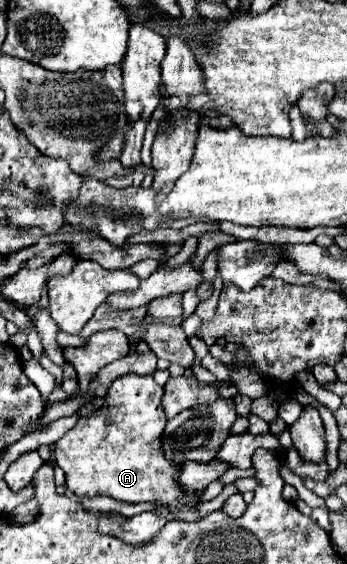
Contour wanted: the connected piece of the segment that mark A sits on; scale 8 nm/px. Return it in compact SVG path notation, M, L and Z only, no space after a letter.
M124 374L110 384L104 406L84 416L76 422L72 430L68 430L54 446L56 464L66 472L66 486L80 498L96 498L110 496L114 500L140 504L140 502L156 502L178 510L180 506L188 506L192 510L202 502L202 492L188 492L180 488L180 466L176 462L166 462L162 452L162 432L166 426L166 414L162 408L164 388L154 382L152 376Z

